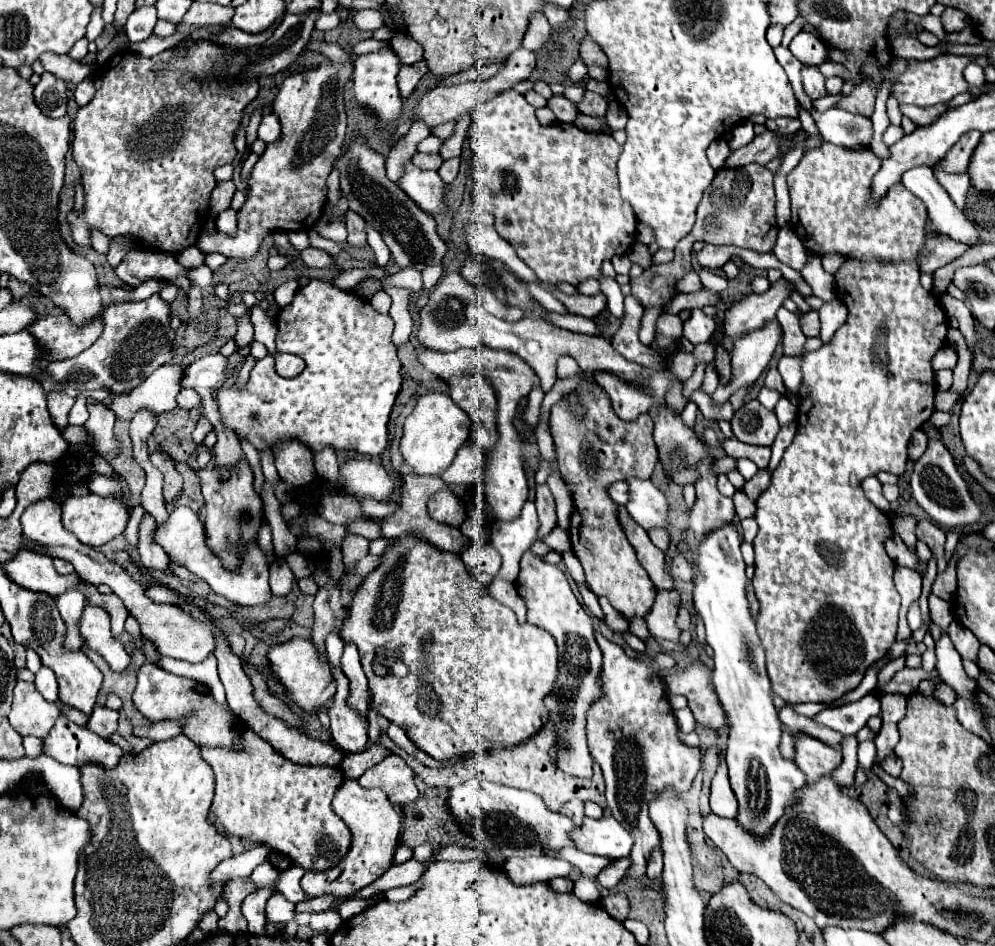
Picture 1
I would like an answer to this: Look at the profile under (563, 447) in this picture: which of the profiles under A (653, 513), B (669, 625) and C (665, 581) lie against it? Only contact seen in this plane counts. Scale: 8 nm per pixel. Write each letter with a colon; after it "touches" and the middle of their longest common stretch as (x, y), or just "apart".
A: touches (638, 478)
B: touches (652, 605)
C: touches (635, 550)

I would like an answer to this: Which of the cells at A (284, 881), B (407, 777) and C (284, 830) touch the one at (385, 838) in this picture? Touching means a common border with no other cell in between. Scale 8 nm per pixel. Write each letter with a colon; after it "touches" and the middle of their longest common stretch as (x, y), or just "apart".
A: touches (301, 886)
B: touches (382, 790)
C: touches (345, 825)

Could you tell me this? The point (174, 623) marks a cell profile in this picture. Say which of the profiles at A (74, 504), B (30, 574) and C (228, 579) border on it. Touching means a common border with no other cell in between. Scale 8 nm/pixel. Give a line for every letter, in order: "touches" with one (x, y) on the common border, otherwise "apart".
A: touches (72, 533)
B: touches (44, 554)
C: apart

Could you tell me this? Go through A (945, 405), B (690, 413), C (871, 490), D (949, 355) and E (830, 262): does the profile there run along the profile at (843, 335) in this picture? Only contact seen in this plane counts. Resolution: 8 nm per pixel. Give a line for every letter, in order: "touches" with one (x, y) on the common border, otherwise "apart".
A: touches (933, 401)
B: apart
C: touches (870, 499)
D: touches (933, 356)
E: touches (837, 253)

